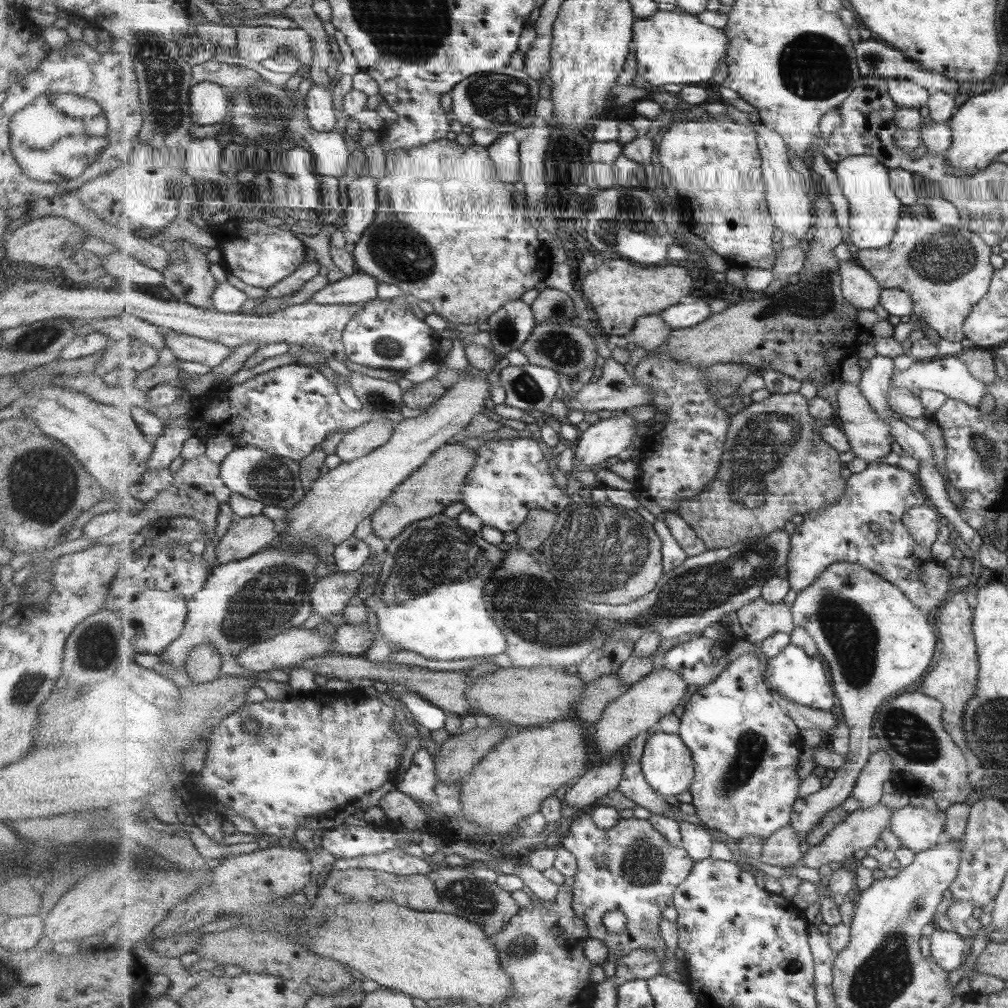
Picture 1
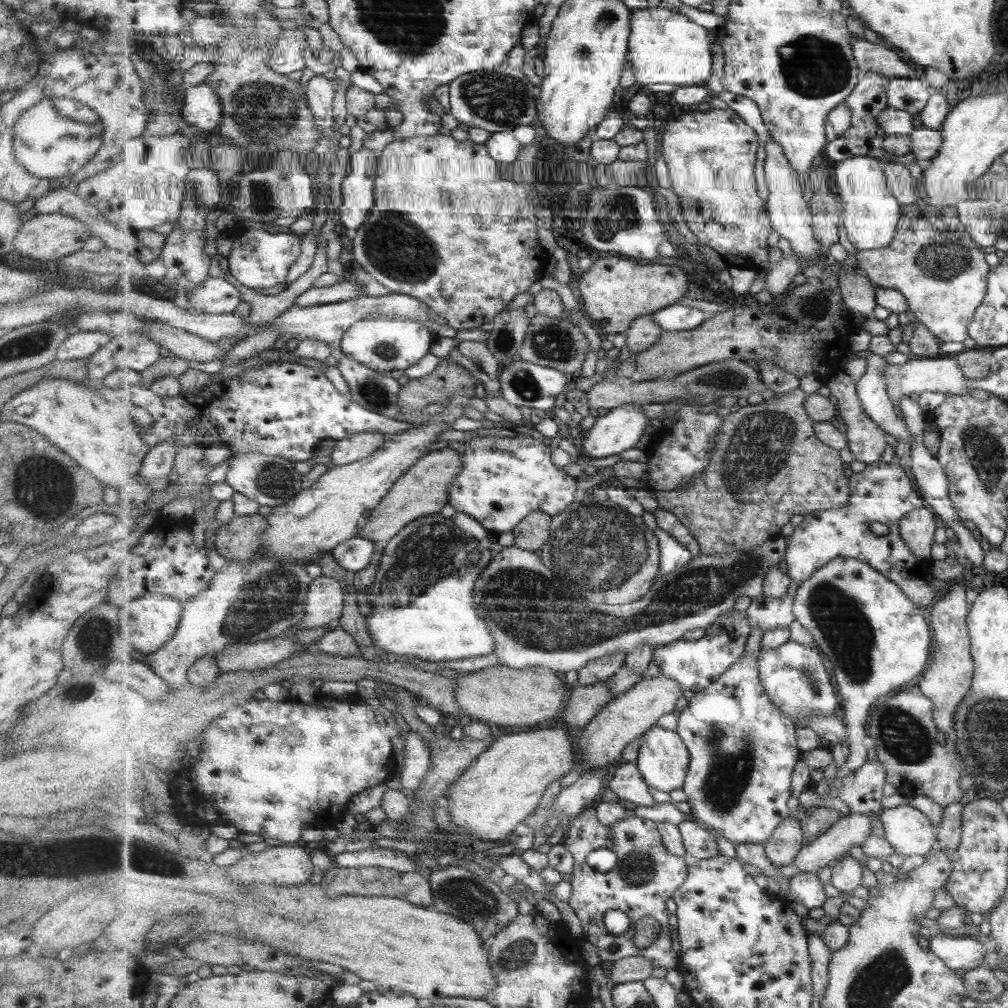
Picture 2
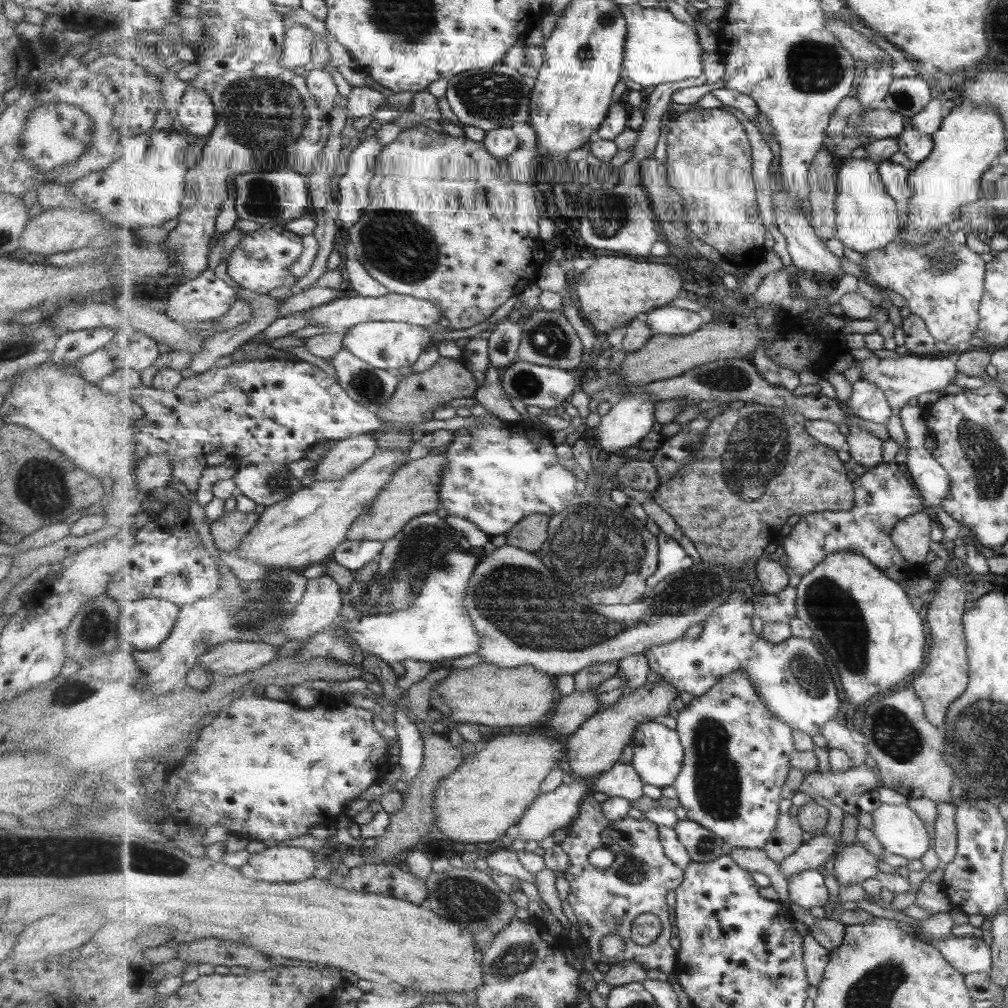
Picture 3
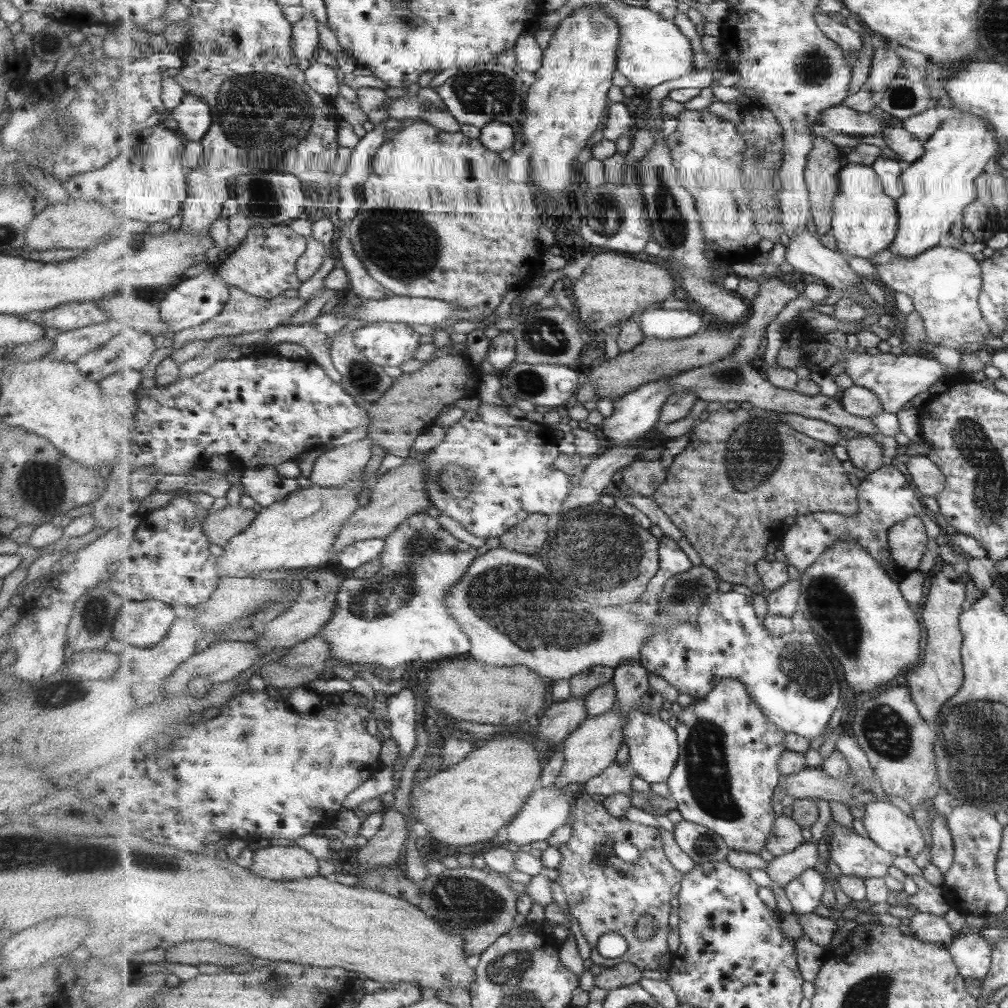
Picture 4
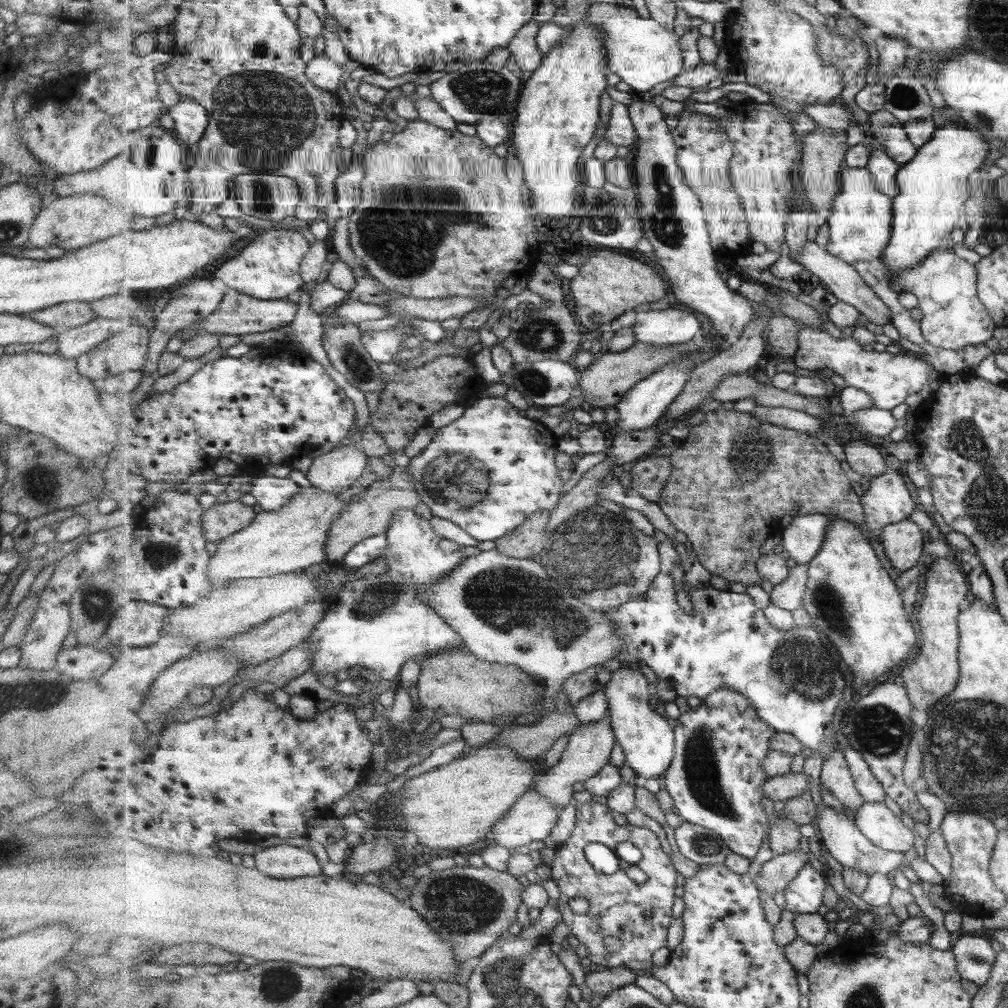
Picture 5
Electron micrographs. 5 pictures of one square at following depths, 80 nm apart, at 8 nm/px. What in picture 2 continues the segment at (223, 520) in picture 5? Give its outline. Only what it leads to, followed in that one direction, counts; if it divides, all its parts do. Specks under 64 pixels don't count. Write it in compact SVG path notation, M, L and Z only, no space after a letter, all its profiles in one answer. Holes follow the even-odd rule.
M254 514L234 517L215 529L215 546L219 554L229 559L253 560L258 556L260 534L269 526L265 516Z

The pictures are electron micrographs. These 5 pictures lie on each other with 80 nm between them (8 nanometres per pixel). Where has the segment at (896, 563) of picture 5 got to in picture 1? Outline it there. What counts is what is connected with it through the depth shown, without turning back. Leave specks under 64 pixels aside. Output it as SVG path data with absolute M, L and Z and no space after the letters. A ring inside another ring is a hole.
M924 504L910 508L903 521L911 536L917 541L917 544L924 546L927 550L931 548L933 540L935 540L935 534L937 533L937 516L938 512L927 508Z

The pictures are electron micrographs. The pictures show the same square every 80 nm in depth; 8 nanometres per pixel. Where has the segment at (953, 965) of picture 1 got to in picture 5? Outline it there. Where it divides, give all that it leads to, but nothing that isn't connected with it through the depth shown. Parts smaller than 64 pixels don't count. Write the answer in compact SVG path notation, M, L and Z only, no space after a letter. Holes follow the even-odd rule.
M963 935L949 948L956 959L956 971L962 979L984 986L990 979L991 966L994 966L995 951L989 942L979 936Z

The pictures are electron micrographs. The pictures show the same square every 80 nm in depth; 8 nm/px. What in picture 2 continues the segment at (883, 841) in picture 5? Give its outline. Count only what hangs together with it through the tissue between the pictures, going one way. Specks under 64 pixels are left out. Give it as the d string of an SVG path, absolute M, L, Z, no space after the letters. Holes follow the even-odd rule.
M909 805L882 809L884 836L904 857L922 859L935 845L935 830L923 812Z

